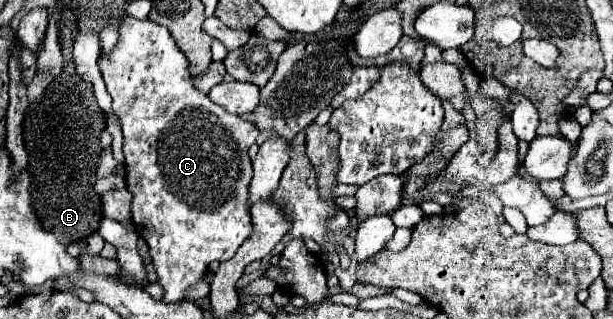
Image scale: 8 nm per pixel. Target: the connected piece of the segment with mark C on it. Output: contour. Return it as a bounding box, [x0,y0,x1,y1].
[99,17,259,303]

